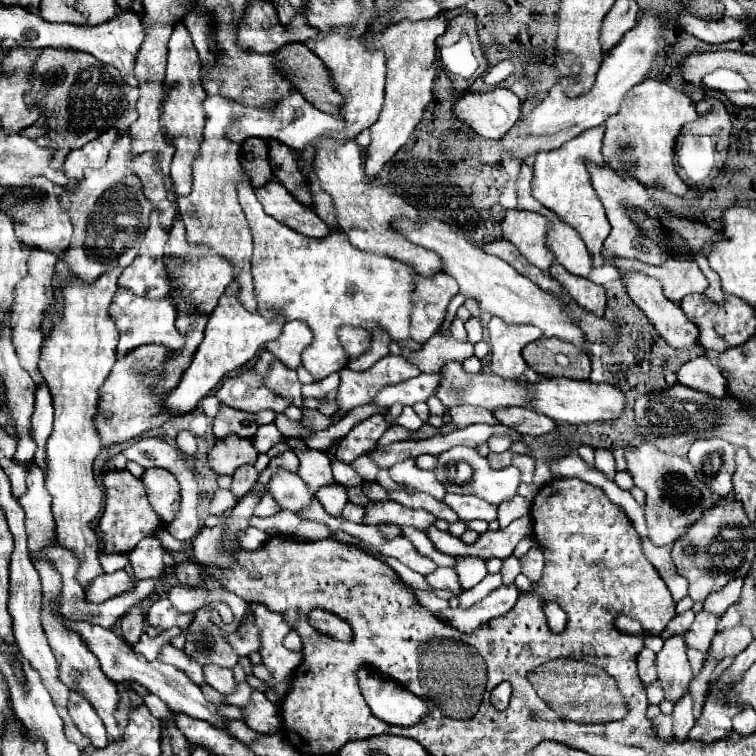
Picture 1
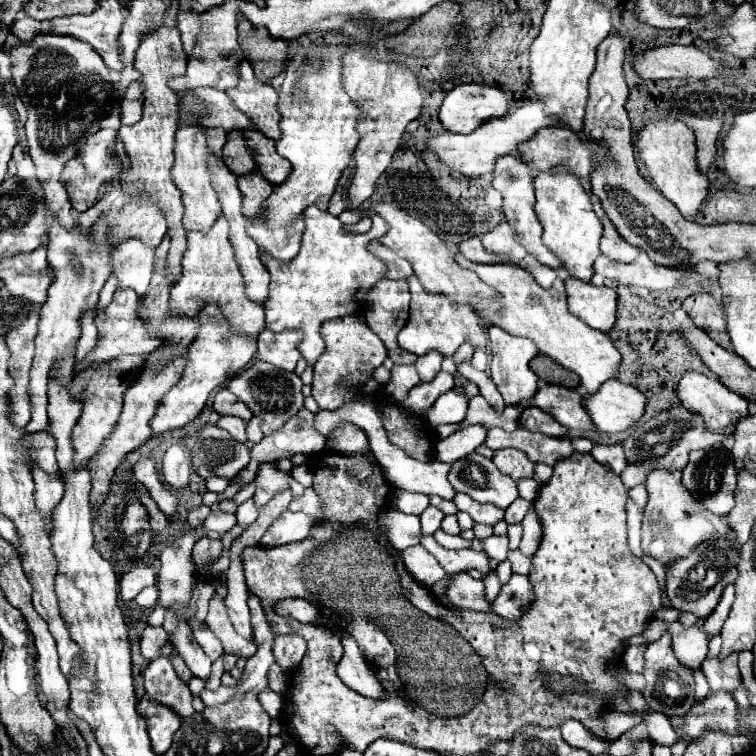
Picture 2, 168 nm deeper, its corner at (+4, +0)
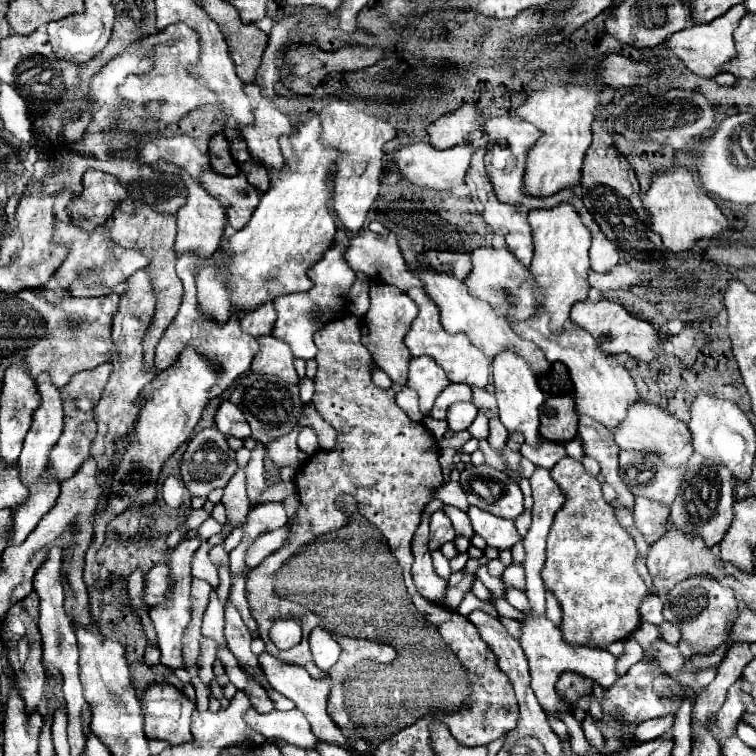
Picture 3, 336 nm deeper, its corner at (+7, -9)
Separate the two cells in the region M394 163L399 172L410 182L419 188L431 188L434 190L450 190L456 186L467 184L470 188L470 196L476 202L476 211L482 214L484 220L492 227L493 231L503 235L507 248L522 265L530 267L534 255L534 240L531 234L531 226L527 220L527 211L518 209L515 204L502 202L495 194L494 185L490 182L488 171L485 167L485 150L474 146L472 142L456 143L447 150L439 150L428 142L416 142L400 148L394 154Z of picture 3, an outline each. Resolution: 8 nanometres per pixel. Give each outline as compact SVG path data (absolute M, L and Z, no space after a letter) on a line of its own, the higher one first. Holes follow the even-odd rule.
M416 142L395 152L393 162L399 168L399 172L419 188L450 190L465 183L472 157L475 157L478 149L472 142L456 143L456 146L451 146L447 150L439 150L428 142Z
M478 149L475 157L472 157L471 165L466 173L465 183L470 188L470 196L476 202L476 211L482 214L484 220L492 227L493 231L503 235L507 248L510 248L511 254L519 260L522 265L530 267L534 255L534 240L531 234L531 226L527 220L527 211L518 209L515 204L502 202L495 194L494 185L490 182L488 171L485 167L485 150Z

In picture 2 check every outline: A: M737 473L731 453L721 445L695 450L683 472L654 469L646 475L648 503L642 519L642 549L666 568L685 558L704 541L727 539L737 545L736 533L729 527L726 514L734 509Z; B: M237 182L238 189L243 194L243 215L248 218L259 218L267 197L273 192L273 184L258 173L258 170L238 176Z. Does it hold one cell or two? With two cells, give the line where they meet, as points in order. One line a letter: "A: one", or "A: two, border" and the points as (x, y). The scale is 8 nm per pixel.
A: two, border (681, 473), (682, 484), (710, 512), (725, 517)
B: one

